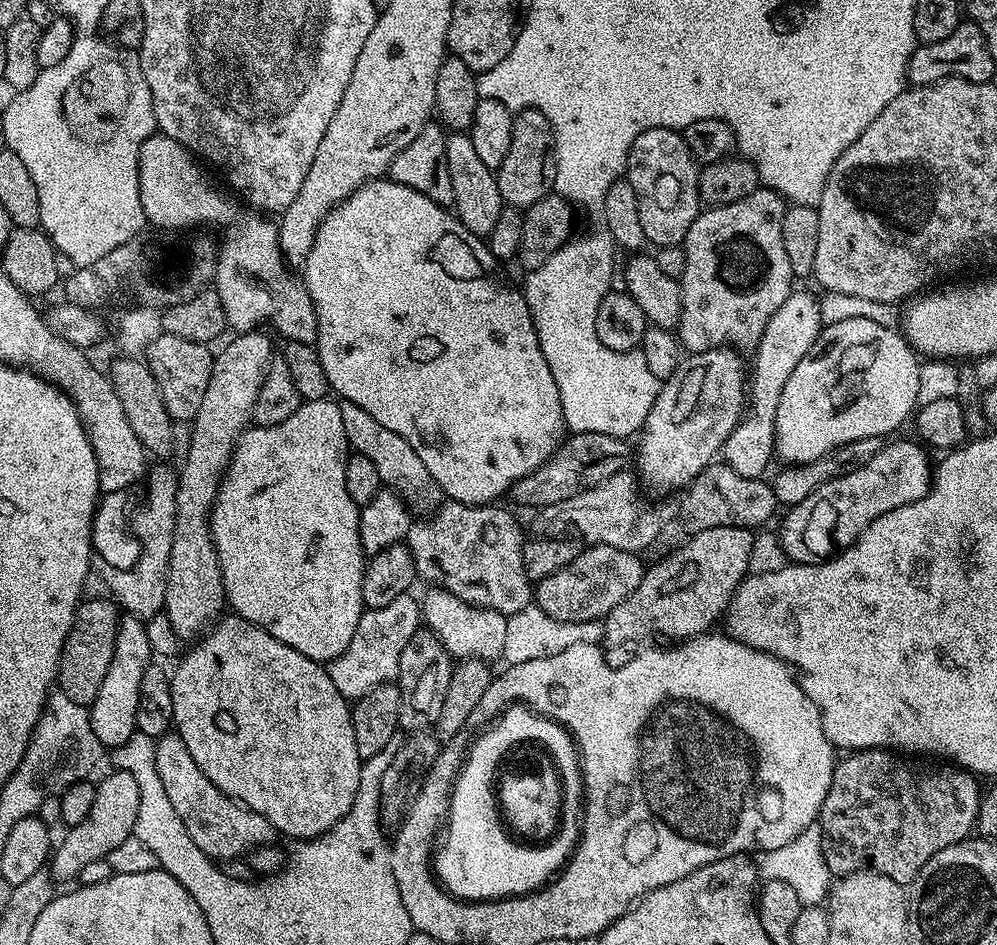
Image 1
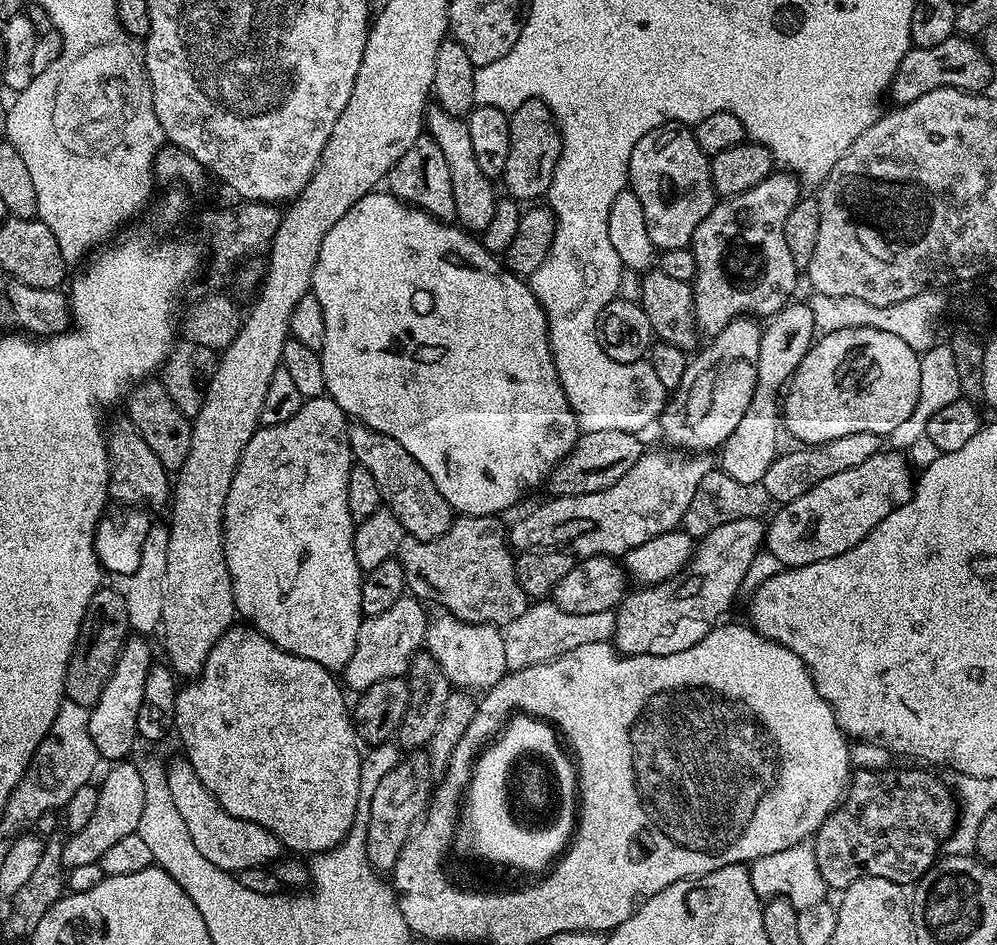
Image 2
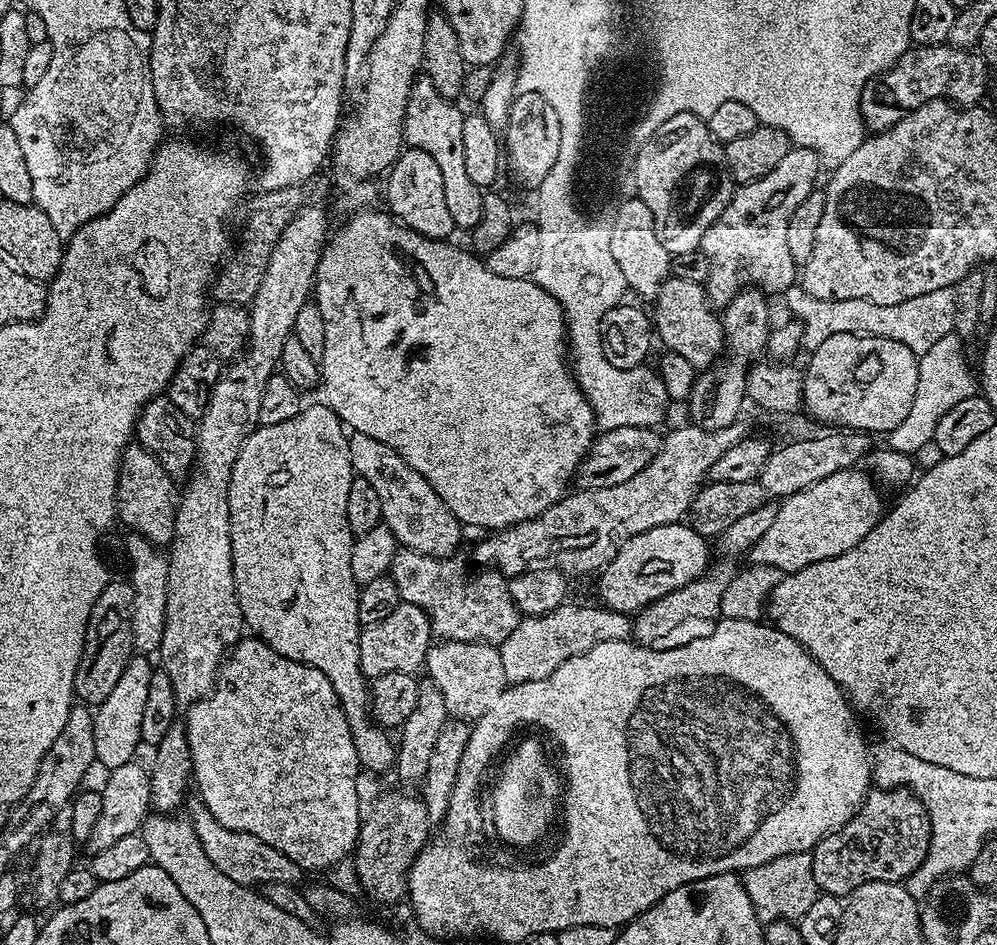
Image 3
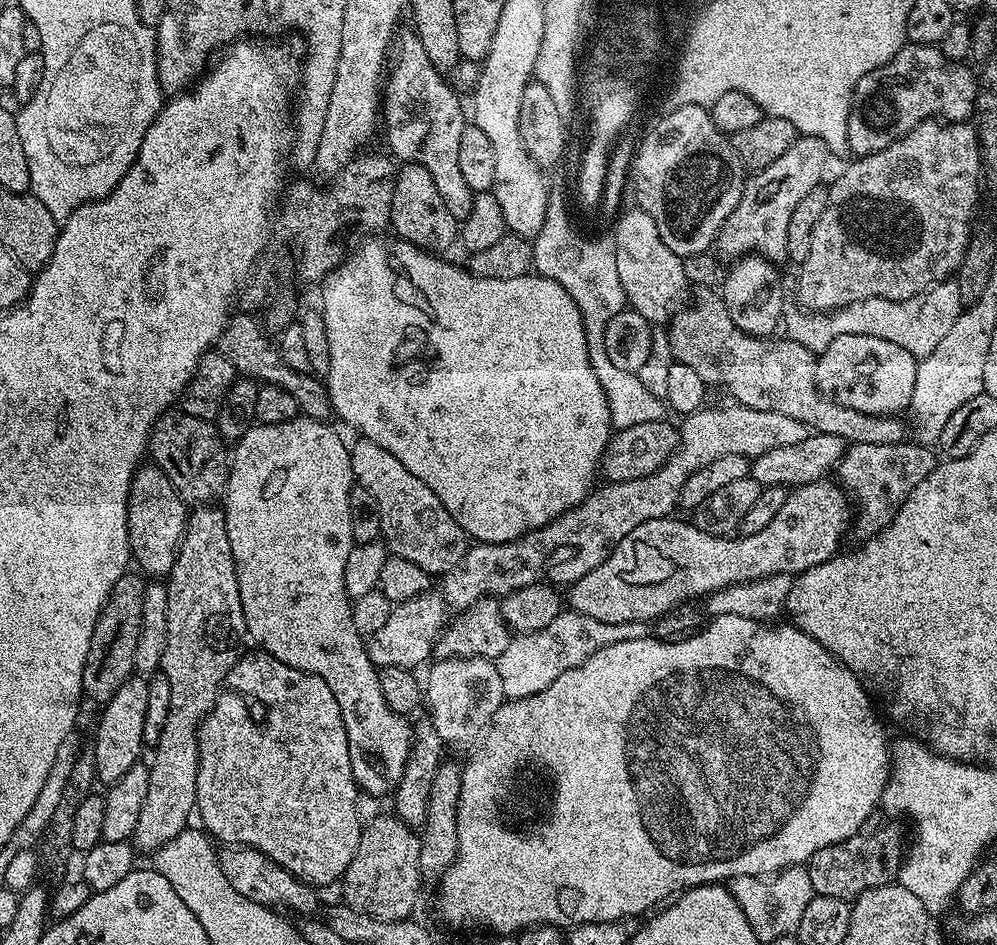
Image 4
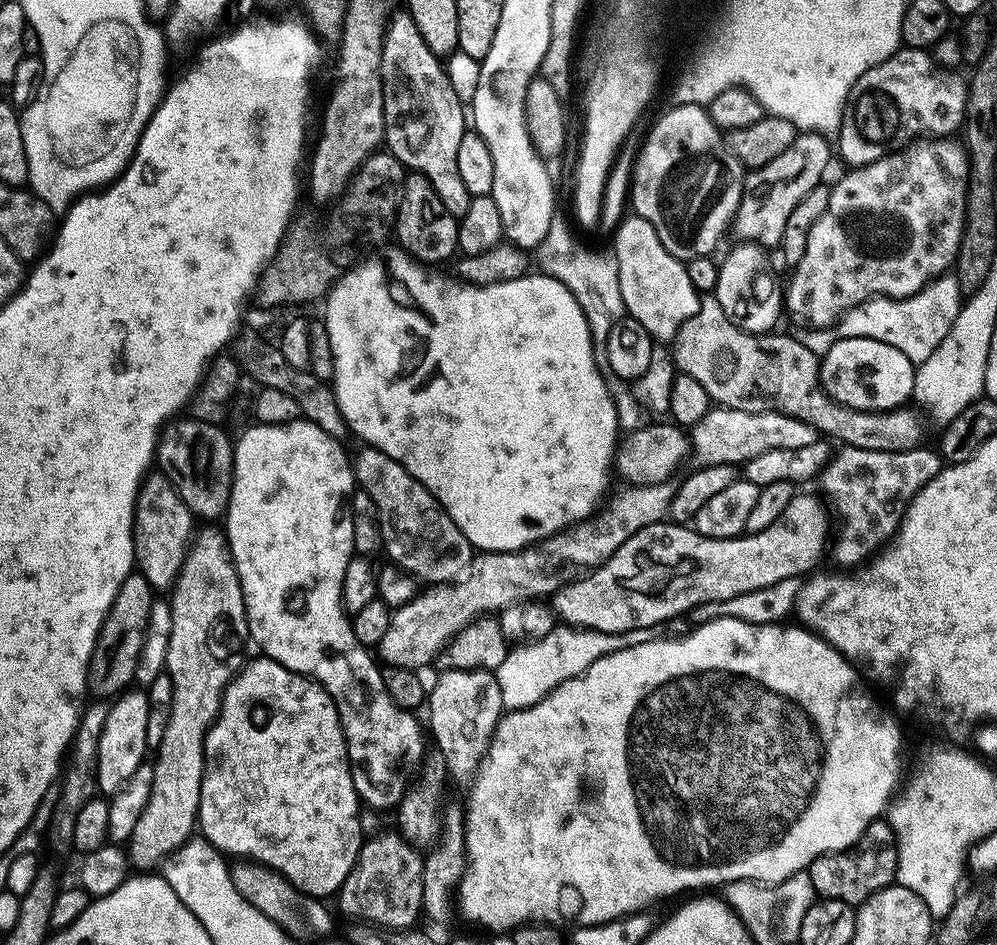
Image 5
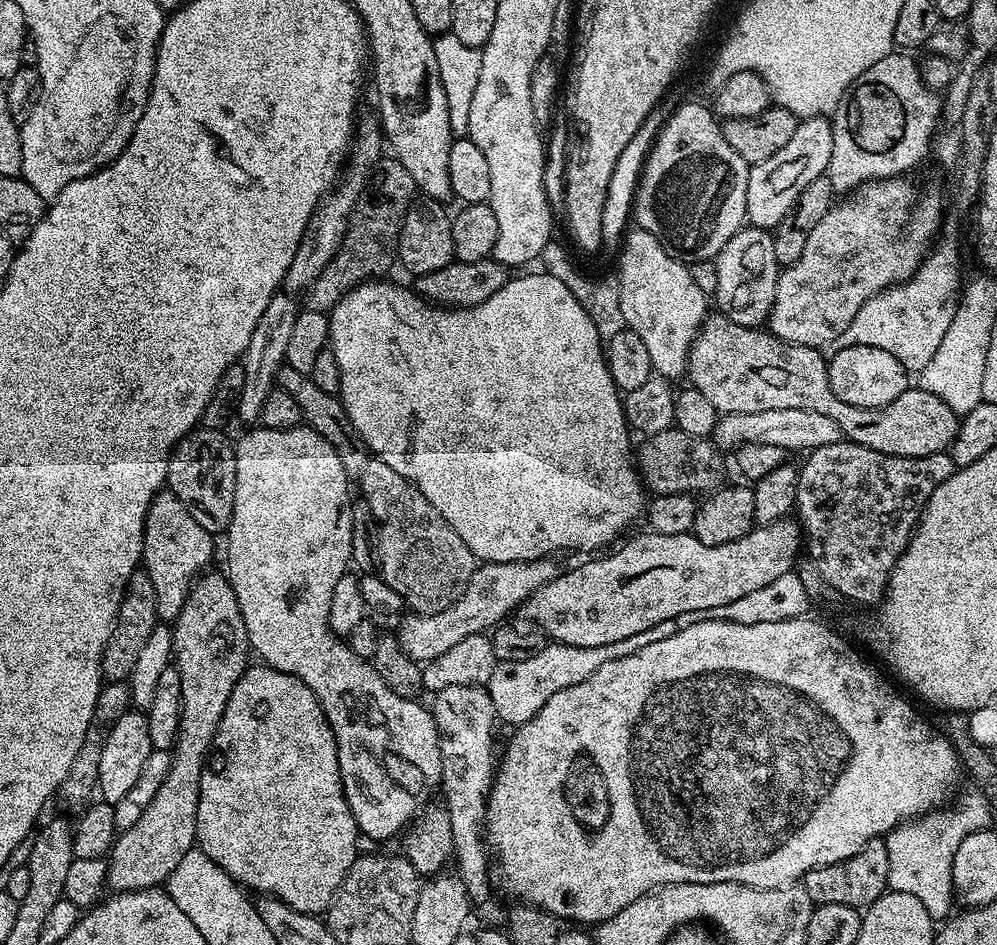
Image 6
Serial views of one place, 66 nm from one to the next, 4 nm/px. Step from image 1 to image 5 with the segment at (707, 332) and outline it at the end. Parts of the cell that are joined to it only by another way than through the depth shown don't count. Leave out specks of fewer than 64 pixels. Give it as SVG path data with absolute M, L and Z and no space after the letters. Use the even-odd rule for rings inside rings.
M804 132L797 135L790 150L778 154L778 158L774 158L774 162L761 168L753 168L745 175L744 193L734 221L734 232L737 232L740 238L754 238L755 243L761 246L779 245L782 230L786 230L786 222L790 219L790 213L793 212L794 206L798 206L798 202L802 202L802 198L806 198L808 191L825 179L824 171L828 168L828 144L824 140L827 139L818 132Z

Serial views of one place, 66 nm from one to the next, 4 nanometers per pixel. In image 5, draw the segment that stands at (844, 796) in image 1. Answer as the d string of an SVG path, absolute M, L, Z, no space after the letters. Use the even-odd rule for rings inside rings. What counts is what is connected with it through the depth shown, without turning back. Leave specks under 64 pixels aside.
M877 822L867 828L861 834L860 841L851 848L844 852L834 852L830 856L820 856L806 871L819 899L859 906L878 890L888 887L894 872L893 856L889 825Z

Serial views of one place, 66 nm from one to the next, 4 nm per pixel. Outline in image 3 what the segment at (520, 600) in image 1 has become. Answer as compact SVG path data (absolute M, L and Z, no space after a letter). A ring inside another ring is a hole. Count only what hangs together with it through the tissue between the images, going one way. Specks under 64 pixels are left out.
M397 547L394 562L388 567L394 586L398 586L401 601L406 604L418 606L432 622L432 635L437 641L457 640L458 642L474 642L479 640L482 644L499 645L510 633L514 626L522 619L514 598L510 598L508 580L495 570L480 570L473 580L467 580L456 558L442 556L427 556L418 550Z

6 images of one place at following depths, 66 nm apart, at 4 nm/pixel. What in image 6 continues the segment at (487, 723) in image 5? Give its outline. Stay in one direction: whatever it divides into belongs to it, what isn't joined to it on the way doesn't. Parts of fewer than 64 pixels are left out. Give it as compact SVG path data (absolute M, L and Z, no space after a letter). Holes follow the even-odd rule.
M471 684L470 686L446 686L446 690L435 693L430 711L436 729L440 732L440 749L442 750L442 803L450 814L450 830L454 834L454 857L458 875L466 886L466 894L473 905L484 904L494 892L494 884L488 881L488 864L490 868L490 852L486 847L486 825L484 814L488 811L488 797L492 790L494 779L494 756L492 760L492 727L498 724L494 710L494 702L490 698L487 687Z

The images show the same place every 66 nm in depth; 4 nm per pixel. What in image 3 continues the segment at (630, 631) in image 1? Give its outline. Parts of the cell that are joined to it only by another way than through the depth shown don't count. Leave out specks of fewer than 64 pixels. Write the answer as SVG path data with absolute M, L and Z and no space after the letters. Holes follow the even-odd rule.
M766 502L758 506L758 510L738 518L738 522L733 522L731 526L726 526L724 533L718 538L718 544L721 554L728 560L720 560L717 564L715 561L708 571L694 582L658 598L641 612L635 613L632 625L635 643L653 650L675 650L678 646L691 644L693 640L709 636L721 619L723 595L738 571L738 564L732 560L738 559L739 556L747 557L751 553L754 542L758 542L758 538L762 538L762 533L773 524L779 509L779 503Z

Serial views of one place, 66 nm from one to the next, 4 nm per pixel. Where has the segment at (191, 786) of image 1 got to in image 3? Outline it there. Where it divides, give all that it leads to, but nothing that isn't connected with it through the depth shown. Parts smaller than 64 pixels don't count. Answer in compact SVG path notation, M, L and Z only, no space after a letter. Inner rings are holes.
M199 798L189 799L186 804L187 808L187 819L192 822L198 842L202 842L202 850L206 850L206 858L210 858L210 862L214 862L214 866L218 866L218 870L222 870L222 874L226 874L226 878L249 886L259 886L268 882L292 885L301 883L302 869L294 862L290 862L290 858L286 858L286 854L274 850L274 846L266 846L266 842L262 842L262 838L254 838L254 834L246 834L222 826L222 822L218 822L218 818L214 818L214 814L210 814L208 807Z

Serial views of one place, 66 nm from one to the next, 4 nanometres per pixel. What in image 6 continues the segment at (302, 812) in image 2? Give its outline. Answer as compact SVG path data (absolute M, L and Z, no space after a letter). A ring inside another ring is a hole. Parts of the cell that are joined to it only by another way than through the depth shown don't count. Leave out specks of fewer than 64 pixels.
M263 662L257 663L257 665L257 668L255 666L245 668L242 678L238 678L238 682L230 694L230 702L226 702L226 710L220 719L216 737L212 739L210 755L206 760L206 771L200 779L196 844L199 851L206 853L219 868L226 870L226 874L230 874L232 880L245 889L251 890L253 893L256 891L256 894L275 896L277 900L286 902L286 906L299 912L324 914L331 906L332 899L336 897L338 886L342 886L342 878L346 878L350 866L358 855L358 849L356 849L358 829L354 814L344 797L344 778L341 776L338 766L338 746L334 738L334 730L330 730L328 720L320 705L320 699L313 694L310 686L306 686L306 682L302 682L289 672L269 668Z

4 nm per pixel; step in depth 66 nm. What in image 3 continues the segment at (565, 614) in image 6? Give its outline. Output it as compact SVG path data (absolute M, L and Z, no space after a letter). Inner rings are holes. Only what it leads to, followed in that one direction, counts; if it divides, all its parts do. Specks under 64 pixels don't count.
M854 467L838 474L830 474L830 478L822 478L822 482L814 482L814 486L798 494L783 497L779 501L780 509L773 524L762 533L758 542L754 542L750 553L751 563L778 567L787 574L802 570L814 562L846 554L846 550L858 546L858 542L862 542L862 538L866 538L866 534L870 534L870 530L874 530L876 523L884 517L886 503L884 504L879 491L881 492L881 489L877 481L867 471ZM688 522L654 526L654 530L634 534L599 573L599 603L615 612L641 612L658 598L694 582L708 571L708 544L709 541L696 533Z

